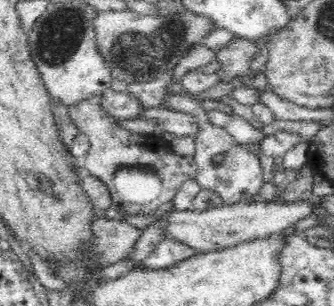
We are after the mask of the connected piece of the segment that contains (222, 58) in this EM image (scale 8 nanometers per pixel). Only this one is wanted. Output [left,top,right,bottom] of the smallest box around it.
[215,38,258,83]

